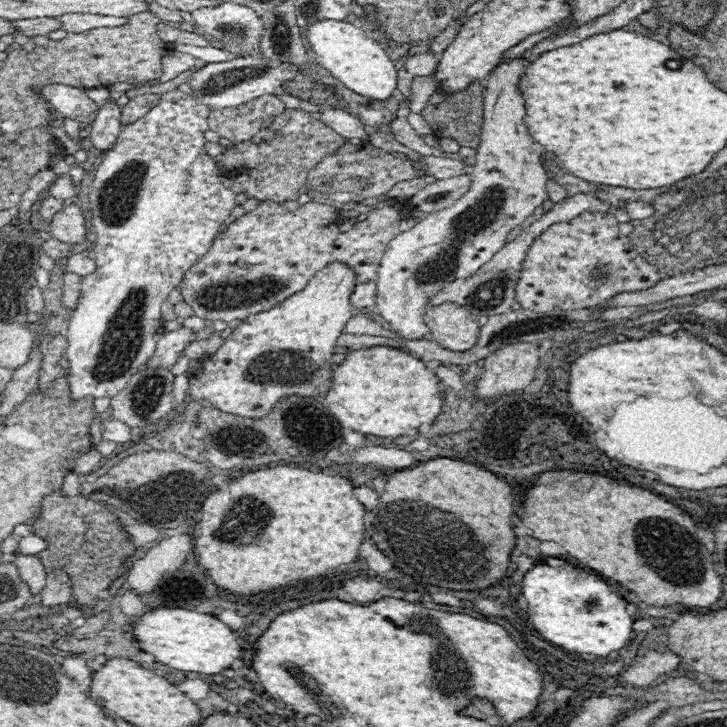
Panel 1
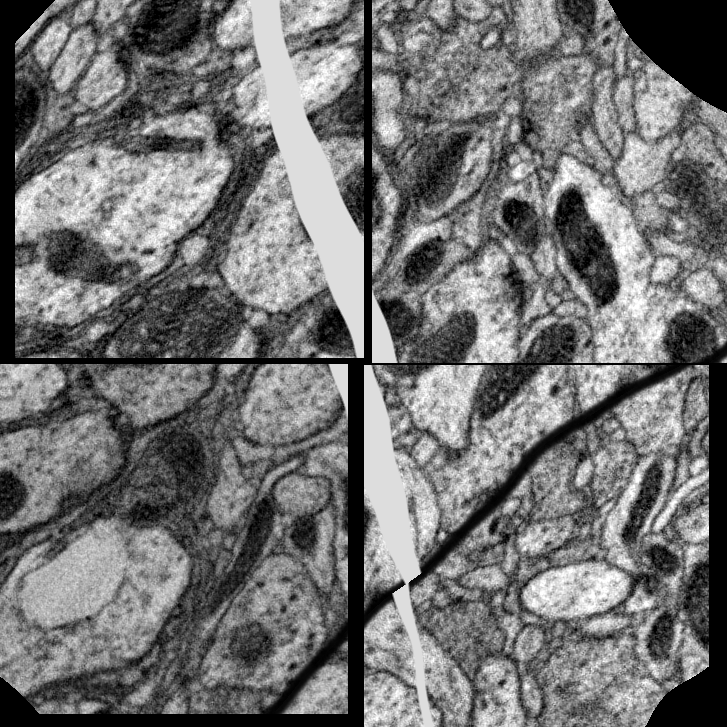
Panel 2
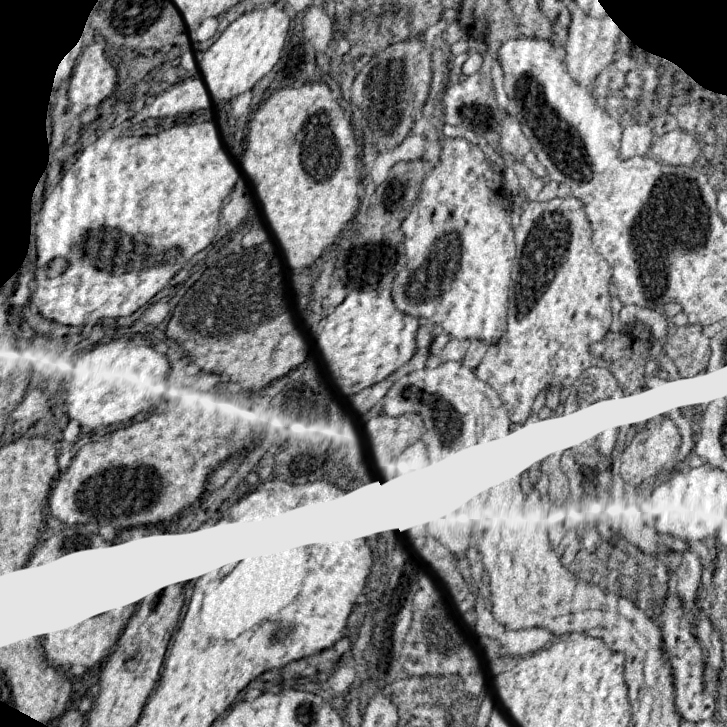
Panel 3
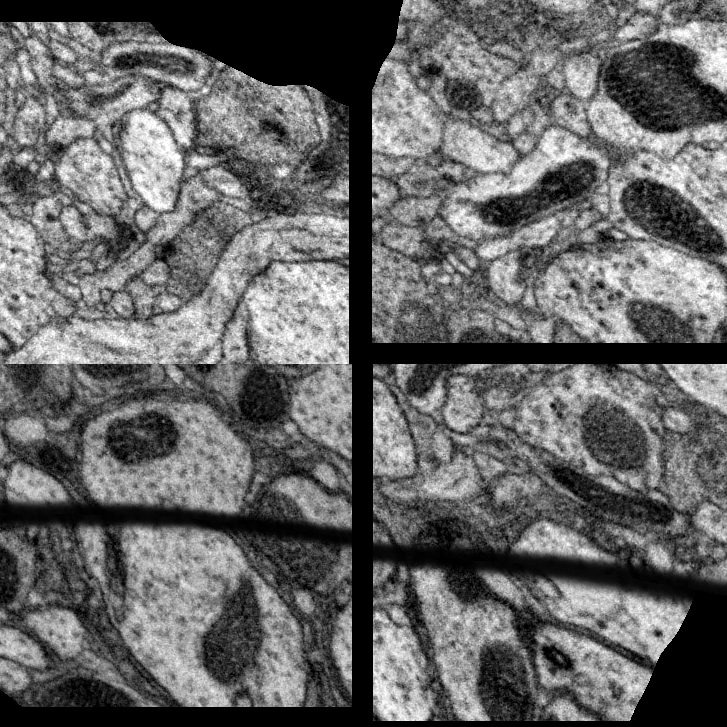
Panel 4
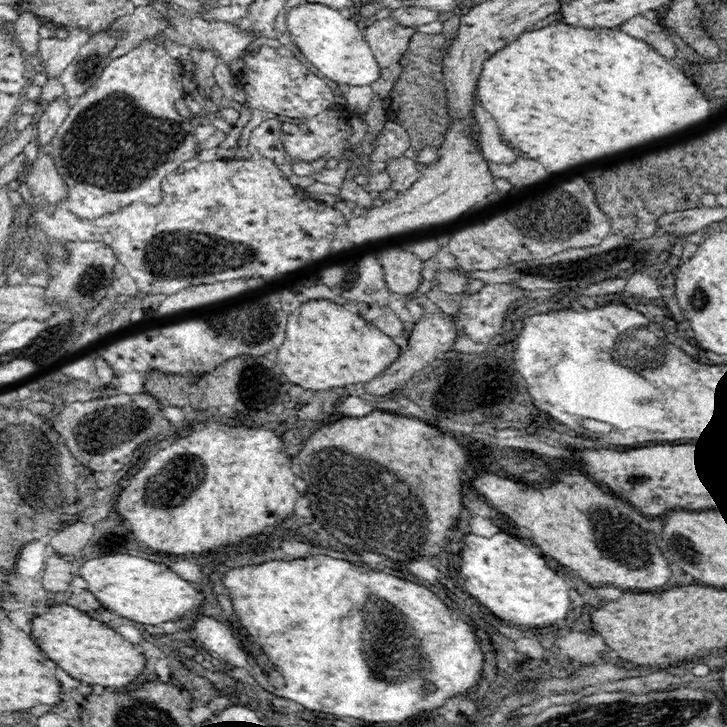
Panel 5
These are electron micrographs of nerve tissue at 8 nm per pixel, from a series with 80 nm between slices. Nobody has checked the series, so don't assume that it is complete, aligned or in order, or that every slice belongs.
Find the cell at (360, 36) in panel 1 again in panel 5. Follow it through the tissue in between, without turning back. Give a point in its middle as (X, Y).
(334, 45)

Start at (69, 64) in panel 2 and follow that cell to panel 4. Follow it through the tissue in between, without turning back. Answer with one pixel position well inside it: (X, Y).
(23, 649)

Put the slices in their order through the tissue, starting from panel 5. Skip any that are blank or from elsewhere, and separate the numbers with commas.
5, 4, 3, 2, 1

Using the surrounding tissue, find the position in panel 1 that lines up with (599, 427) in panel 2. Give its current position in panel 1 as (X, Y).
(223, 157)

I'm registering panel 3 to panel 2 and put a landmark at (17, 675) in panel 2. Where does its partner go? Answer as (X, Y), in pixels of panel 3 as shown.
(215, 694)

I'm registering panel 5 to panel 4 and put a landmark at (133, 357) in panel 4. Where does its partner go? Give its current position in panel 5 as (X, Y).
(425, 217)

